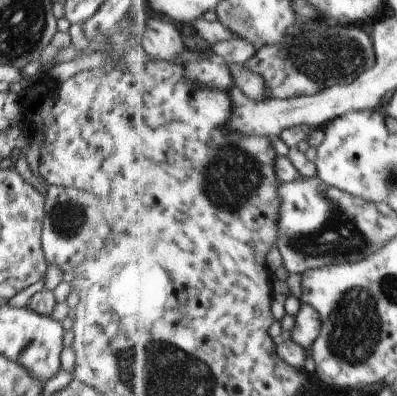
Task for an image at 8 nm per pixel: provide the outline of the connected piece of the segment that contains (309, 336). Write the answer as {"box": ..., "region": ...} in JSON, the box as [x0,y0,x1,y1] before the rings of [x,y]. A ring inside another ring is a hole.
{"box":[291,303,322,350],"region":[[[303,303],[302,309],[295,316],[295,326],[291,338],[308,350],[311,350],[322,333],[322,320],[319,311],[309,303]]]}

